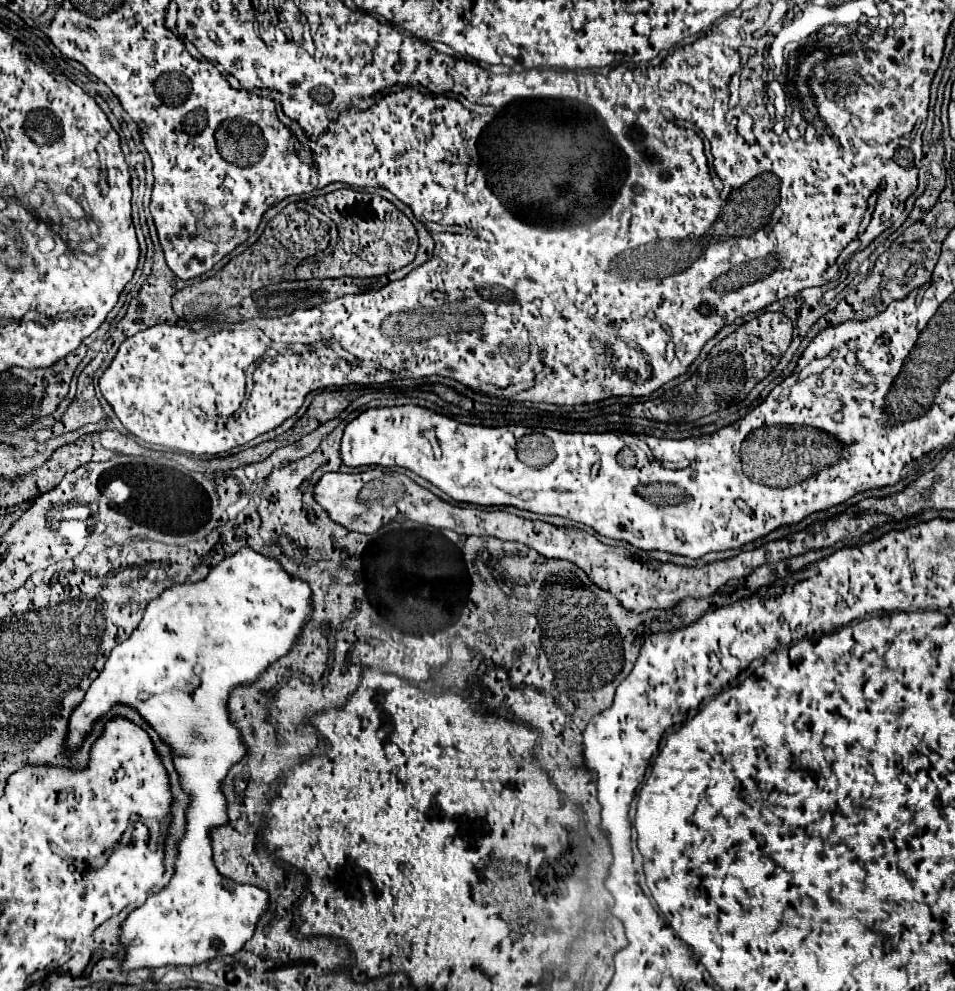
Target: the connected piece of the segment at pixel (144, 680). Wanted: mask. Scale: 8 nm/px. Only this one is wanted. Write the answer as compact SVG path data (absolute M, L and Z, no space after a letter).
M251 547L225 557L209 575L197 583L181 583L165 589L153 599L143 615L139 627L131 637L119 643L101 675L89 687L83 703L69 719L67 745L77 749L91 725L105 715L115 703L127 703L137 709L151 727L171 743L175 749L175 767L181 775L183 787L191 793L193 805L187 815L187 831L179 841L179 855L175 861L175 875L169 885L151 895L143 907L135 909L121 925L121 943L125 945L123 969L165 967L165 965L199 965L219 955L235 955L255 933L259 919L269 909L269 893L253 885L229 881L217 873L211 859L209 831L223 825L227 817L227 799L223 781L227 771L249 755L249 747L241 741L241 729L229 719L229 697L235 687L255 683L277 659L285 657L297 645L305 625L313 615L313 591L301 577L289 575L283 565Z

